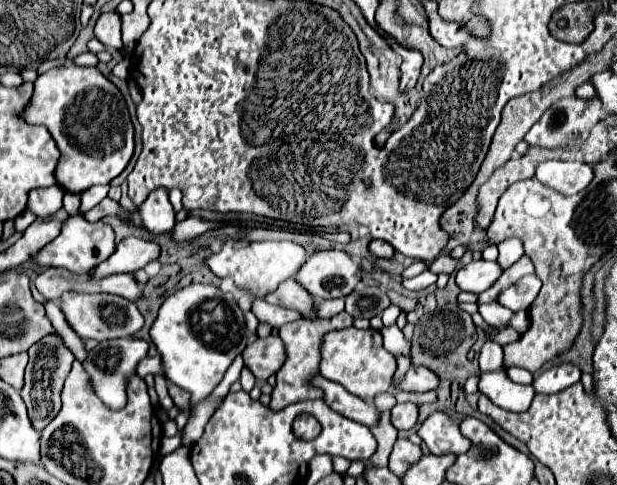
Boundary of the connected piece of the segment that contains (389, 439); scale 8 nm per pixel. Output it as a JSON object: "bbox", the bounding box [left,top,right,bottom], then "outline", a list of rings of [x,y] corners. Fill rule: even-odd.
{"bbox":[368,411,398,468],"outline":[[[383,411],[382,424],[378,424],[378,426],[374,426],[374,428],[370,428],[370,430],[372,430],[372,434],[374,434],[376,442],[378,442],[378,448],[376,448],[376,454],[372,454],[368,462],[370,462],[374,468],[388,466],[390,450],[392,450],[392,446],[394,446],[396,438],[398,438],[398,436],[396,436],[396,434],[398,434],[398,430],[396,430],[396,428],[394,428],[394,424],[390,422],[390,412]]]}

